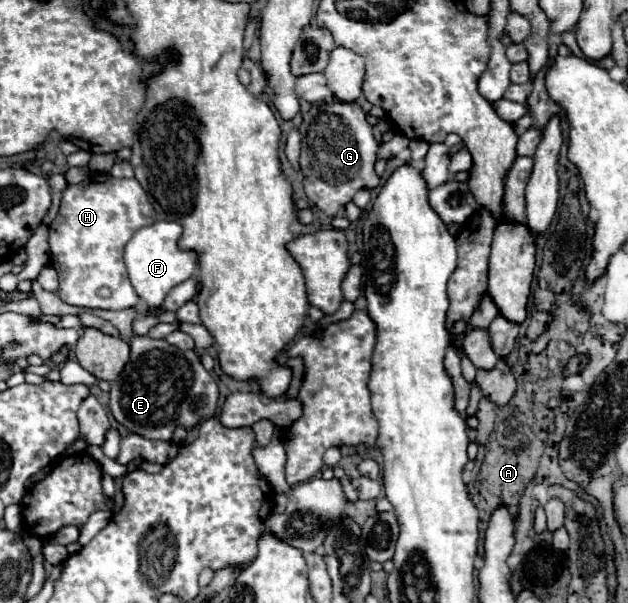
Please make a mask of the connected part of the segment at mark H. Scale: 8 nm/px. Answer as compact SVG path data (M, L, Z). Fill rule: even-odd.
M91 173L85 181L77 185L67 185L61 197L61 207L53 223L49 225L49 245L51 245L51 265L57 269L59 275L59 297L77 307L87 309L129 309L135 307L139 295L129 283L127 269L123 263L123 247L133 237L133 233L145 225L157 221L157 213L143 191L141 183L131 179L117 179L107 173Z

